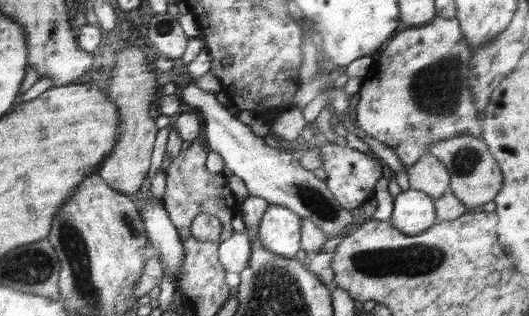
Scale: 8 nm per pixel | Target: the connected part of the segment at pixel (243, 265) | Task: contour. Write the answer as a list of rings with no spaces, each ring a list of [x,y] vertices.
[[[235,232],[219,244],[219,259],[228,272],[241,273],[248,267],[252,254],[252,241],[247,233]]]

